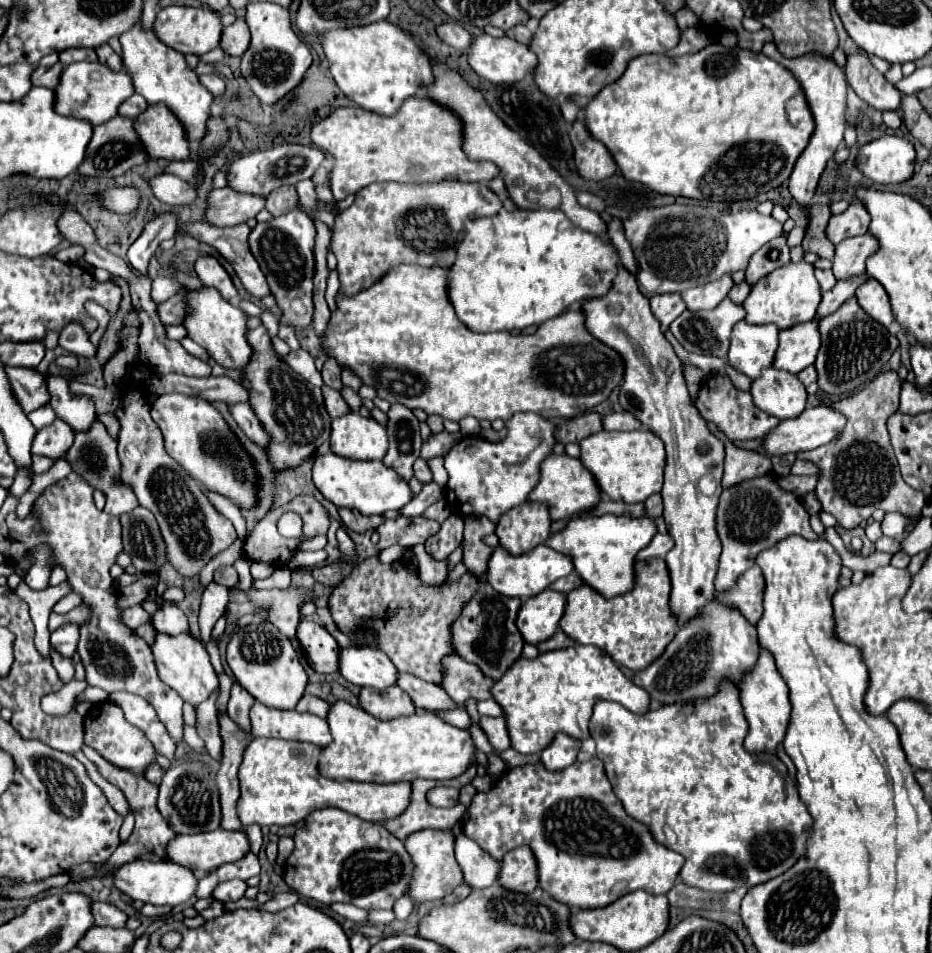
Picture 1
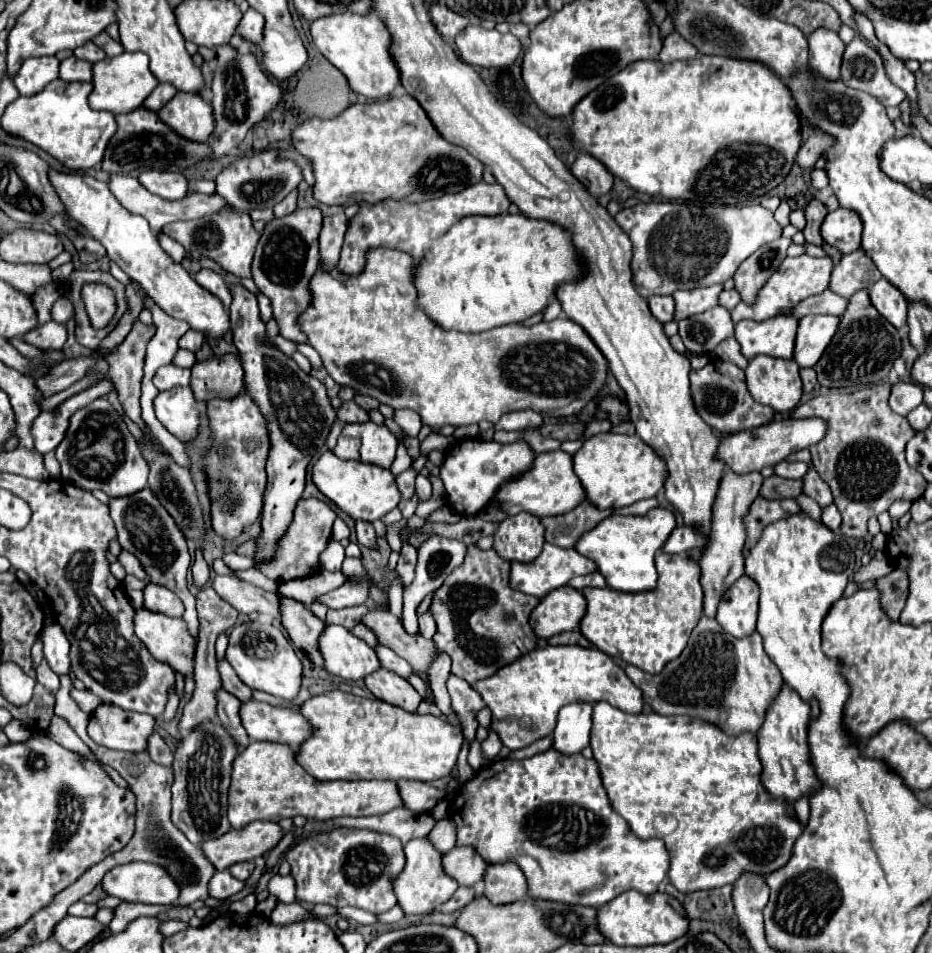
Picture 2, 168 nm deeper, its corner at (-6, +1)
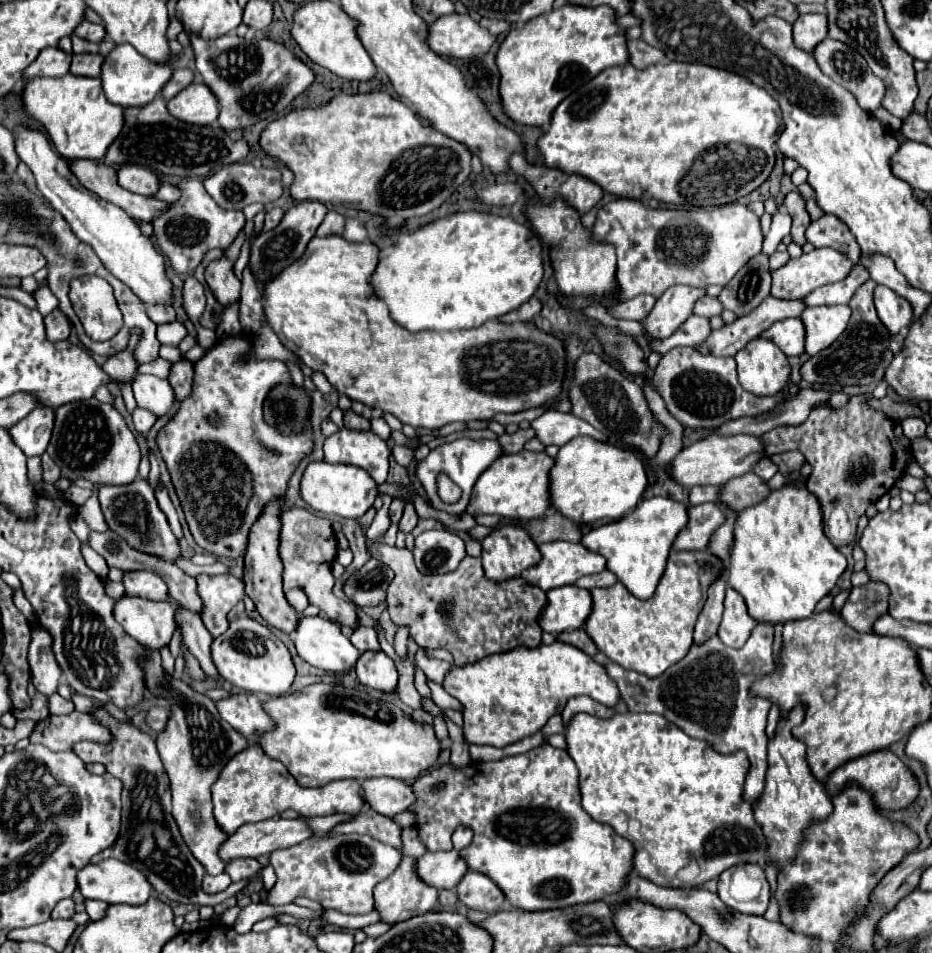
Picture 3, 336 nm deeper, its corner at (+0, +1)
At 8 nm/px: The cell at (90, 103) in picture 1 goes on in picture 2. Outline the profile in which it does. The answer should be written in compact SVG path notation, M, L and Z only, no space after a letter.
M123 51L119 57L105 57L103 61L93 65L93 93L91 93L91 107L105 109L115 115L129 113L135 107L141 107L147 95L159 85L155 75L149 71L149 59L141 51L129 53Z

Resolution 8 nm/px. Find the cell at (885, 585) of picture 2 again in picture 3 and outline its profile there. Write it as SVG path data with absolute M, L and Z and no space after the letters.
M871 581L859 589L851 589L841 615L859 631L873 631L873 623L887 613L889 587L881 581Z

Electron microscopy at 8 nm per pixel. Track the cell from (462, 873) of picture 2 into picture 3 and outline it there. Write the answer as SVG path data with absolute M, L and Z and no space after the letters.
M427 851L423 857L417 859L417 873L421 879L437 889L455 889L457 883L469 871L465 859L453 851Z

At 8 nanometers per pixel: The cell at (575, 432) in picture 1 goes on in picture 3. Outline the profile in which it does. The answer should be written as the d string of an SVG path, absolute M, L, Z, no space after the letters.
M529 427L529 429L519 429L519 431L515 431L513 435L509 435L509 433L503 433L503 435L499 435L499 445L503 447L503 453L517 453L517 451L521 451L523 449L523 445L529 441L529 439L533 439L535 437L535 431Z

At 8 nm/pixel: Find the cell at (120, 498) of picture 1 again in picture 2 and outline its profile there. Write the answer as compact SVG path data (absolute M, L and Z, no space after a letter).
M103 397L71 415L67 435L63 443L59 443L55 455L61 465L63 481L75 483L87 491L101 489L109 497L125 497L141 491L147 485L149 463L141 455L121 415Z

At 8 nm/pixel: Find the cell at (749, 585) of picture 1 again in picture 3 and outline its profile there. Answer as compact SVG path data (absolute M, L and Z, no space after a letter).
M727 587L725 611L723 611L723 619L719 625L721 641L729 647L739 649L745 645L745 641L749 639L755 625L757 625L757 621L749 617L743 597L733 587Z

